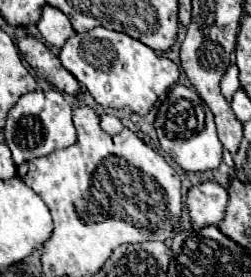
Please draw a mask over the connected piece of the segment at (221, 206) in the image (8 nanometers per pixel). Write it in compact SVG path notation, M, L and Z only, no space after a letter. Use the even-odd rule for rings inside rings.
M205 181L189 189L187 209L195 229L205 225L219 225L227 209L227 189L221 183Z

